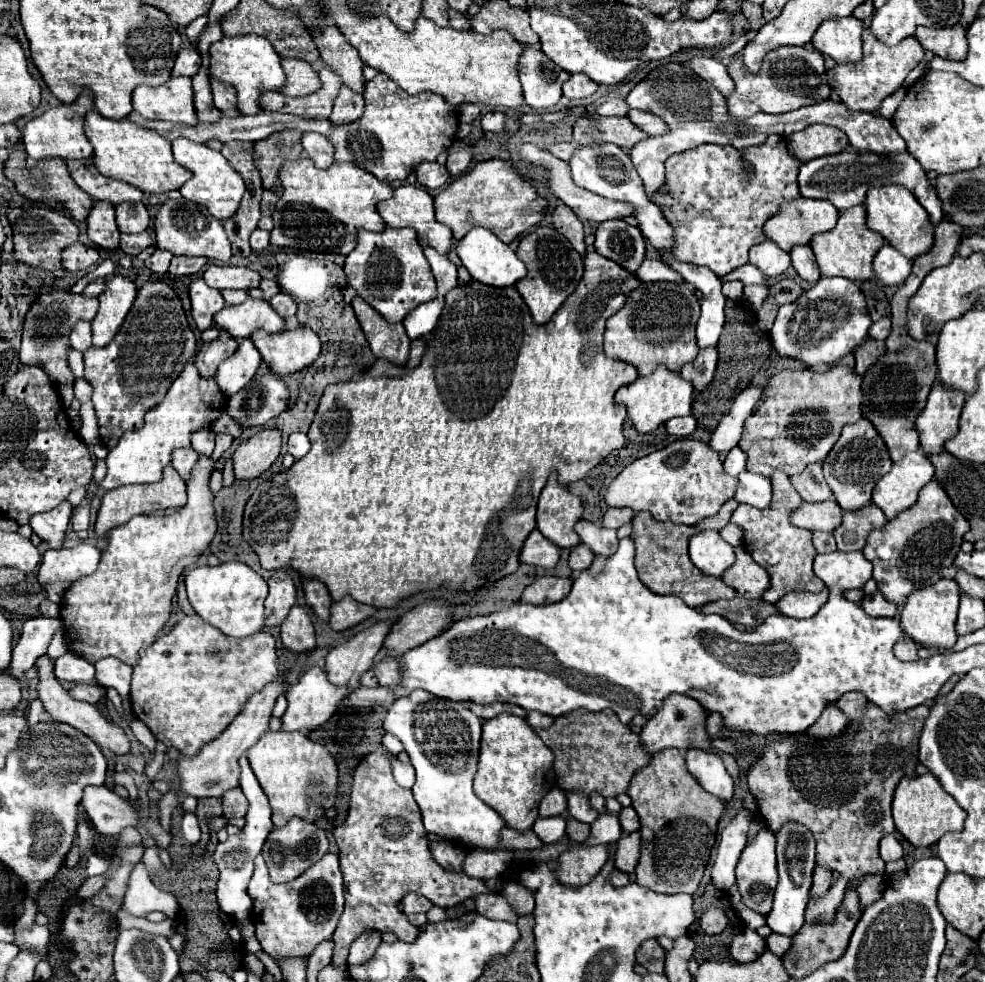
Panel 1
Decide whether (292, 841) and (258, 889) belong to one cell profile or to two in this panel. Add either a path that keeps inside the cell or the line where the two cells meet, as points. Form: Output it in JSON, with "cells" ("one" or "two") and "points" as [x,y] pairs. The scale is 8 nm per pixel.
{"cells":"two","points":[[261,854],[265,859],[272,883],[284,884],[295,881],[329,852]]}

